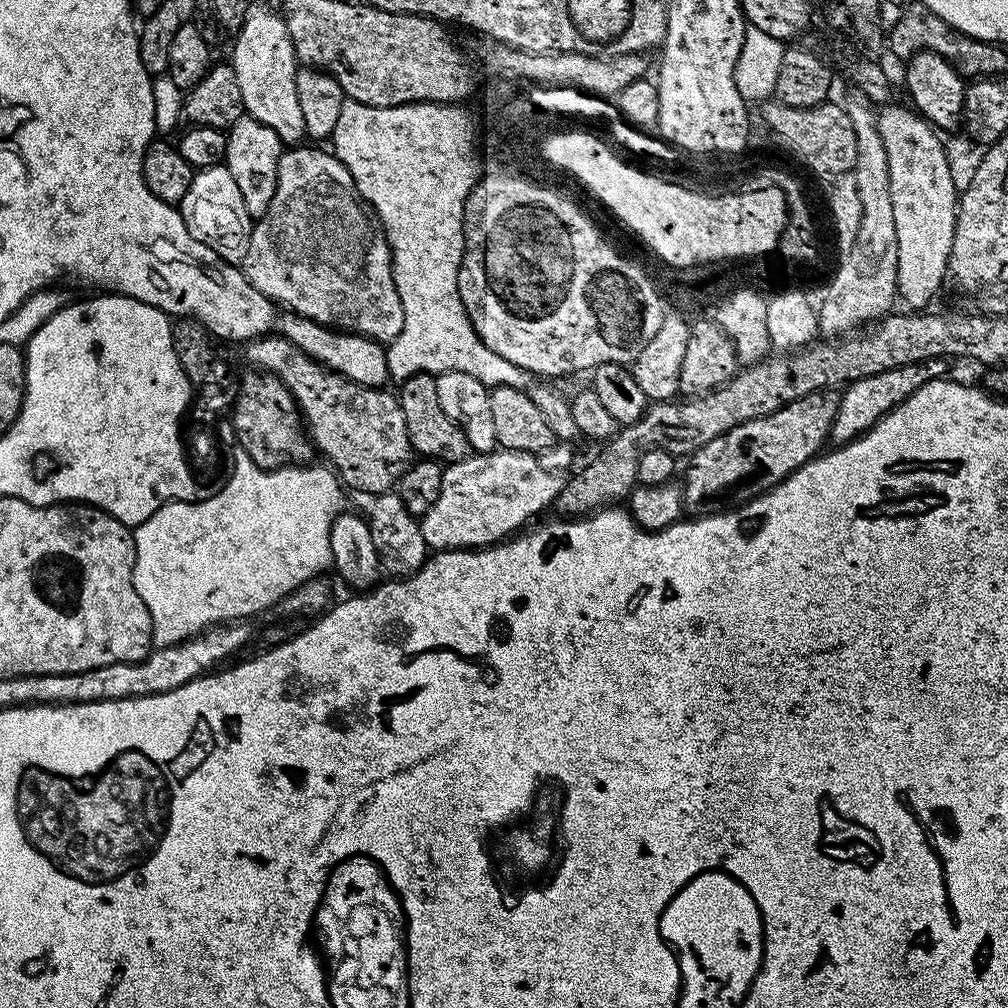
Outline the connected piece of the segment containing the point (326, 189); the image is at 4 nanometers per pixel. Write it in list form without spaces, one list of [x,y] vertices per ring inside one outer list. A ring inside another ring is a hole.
[[[292,146],[281,151],[278,162],[278,182],[274,190],[274,198],[266,214],[262,214],[252,225],[250,234],[250,250],[246,250],[246,258],[242,265],[244,276],[262,294],[266,294],[269,300],[276,301],[277,305],[285,309],[299,313],[300,316],[310,318],[319,324],[327,324],[329,328],[358,332],[361,336],[370,336],[373,340],[391,342],[398,338],[404,321],[402,310],[402,298],[398,298],[398,290],[394,286],[394,274],[392,273],[392,248],[388,245],[388,239],[376,212],[358,194],[358,186],[354,186],[354,178],[350,170],[331,151],[323,152],[320,148],[304,148],[305,146]]]

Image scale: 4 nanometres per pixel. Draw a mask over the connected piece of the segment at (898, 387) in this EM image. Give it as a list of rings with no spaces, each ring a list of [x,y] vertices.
[[[925,360],[922,364],[898,366],[894,370],[882,370],[882,374],[870,374],[870,378],[858,378],[858,382],[847,385],[839,393],[840,405],[838,414],[834,414],[834,426],[830,426],[828,439],[833,445],[843,446],[863,436],[883,418],[886,413],[893,412],[910,394],[918,391],[923,384],[931,380],[947,377],[949,361]]]

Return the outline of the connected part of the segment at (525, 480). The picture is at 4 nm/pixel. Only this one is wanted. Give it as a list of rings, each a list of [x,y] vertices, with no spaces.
[[[500,448],[494,452],[473,454],[457,464],[449,464],[443,469],[441,492],[434,506],[420,520],[420,529],[426,538],[429,549],[451,550],[454,548],[483,548],[491,546],[525,527],[531,516],[539,514],[543,508],[551,509],[558,494],[564,489],[565,481],[559,480],[553,469],[540,464],[530,452],[519,452],[509,448]]]

